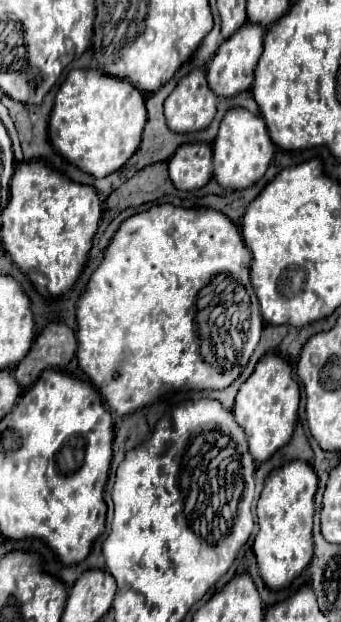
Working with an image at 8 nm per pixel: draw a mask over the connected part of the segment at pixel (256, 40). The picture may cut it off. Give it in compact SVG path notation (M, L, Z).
M245 23L233 37L229 37L217 49L215 57L209 63L209 71L207 71L209 87L213 87L213 93L217 97L235 97L235 95L251 89L253 71L255 71L255 65L257 65L261 51L263 51L263 33L265 33L265 29L261 25Z

